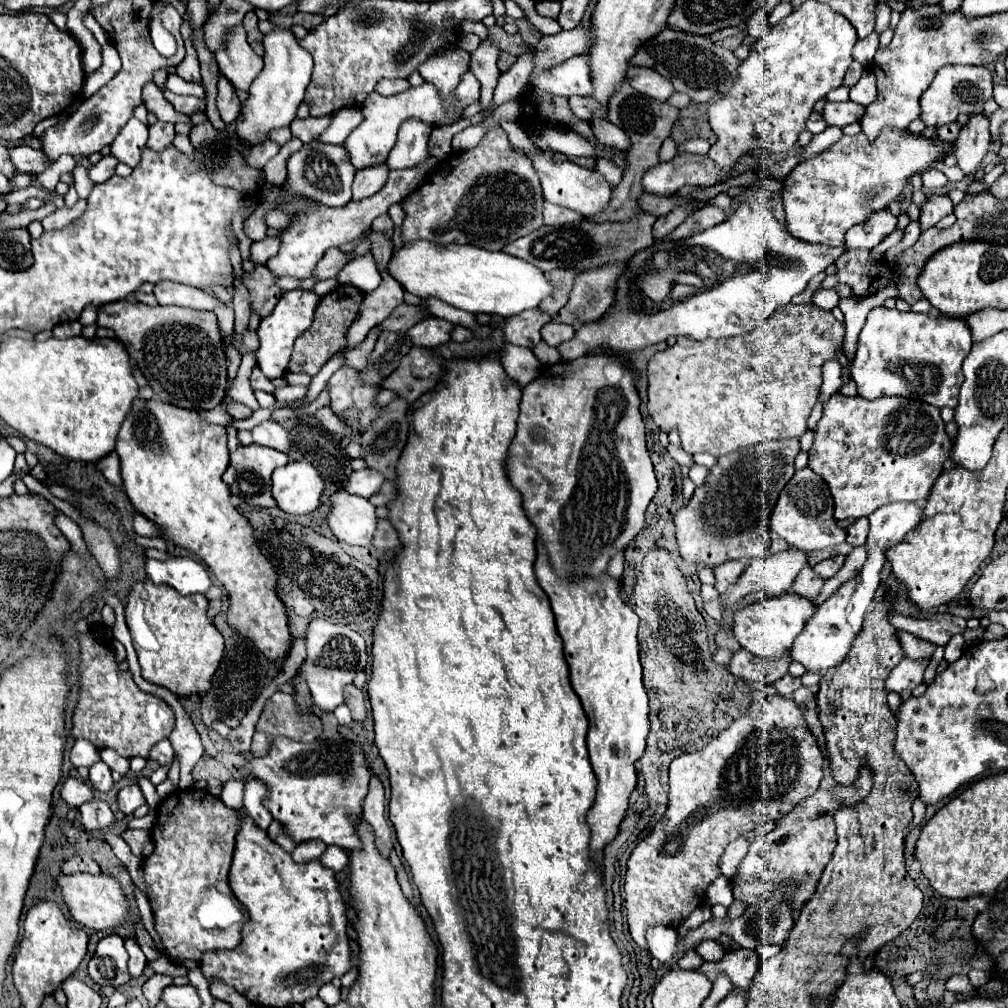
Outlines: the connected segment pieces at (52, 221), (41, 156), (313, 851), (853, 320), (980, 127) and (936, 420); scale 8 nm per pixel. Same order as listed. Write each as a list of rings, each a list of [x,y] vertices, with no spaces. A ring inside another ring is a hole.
[[[78,200],[72,208],[62,206],[62,208],[54,210],[52,214],[48,214],[48,216],[42,220],[42,226],[44,226],[44,230],[64,228],[64,226],[68,226],[72,220],[76,220],[84,210],[86,210],[86,200]]]
[[[26,144],[12,148],[12,162],[20,172],[26,174],[42,174],[52,164],[42,150],[34,150]]]
[[[306,840],[306,842],[300,842],[294,852],[292,852],[292,858],[296,862],[310,862],[314,858],[320,858],[326,850],[326,844],[320,842],[320,840]]]
[[[888,286],[884,290],[880,290],[878,294],[872,294],[864,300],[852,300],[852,298],[842,298],[838,308],[842,310],[844,314],[844,326],[846,326],[846,336],[844,336],[844,352],[846,352],[846,358],[848,358],[848,364],[844,366],[844,372],[842,372],[842,380],[850,380],[850,368],[852,368],[852,362],[854,362],[854,352],[856,352],[856,346],[858,346],[858,334],[862,330],[862,326],[866,324],[866,316],[870,312],[870,308],[874,306],[880,306],[884,304],[886,298],[896,298],[898,292],[894,286]]]
[[[972,116],[970,122],[962,128],[958,140],[956,140],[956,158],[958,166],[964,174],[974,174],[990,148],[990,132],[988,132],[988,118],[984,116]]]
[[[840,392],[832,394],[824,404],[824,414],[814,428],[814,444],[808,450],[808,466],[820,474],[834,498],[834,518],[862,518],[870,516],[876,508],[890,502],[918,502],[930,494],[930,488],[944,470],[948,452],[952,450],[952,440],[944,432],[944,422],[940,410],[926,402],[902,396],[884,396],[876,400],[866,400],[862,396],[848,398]]]

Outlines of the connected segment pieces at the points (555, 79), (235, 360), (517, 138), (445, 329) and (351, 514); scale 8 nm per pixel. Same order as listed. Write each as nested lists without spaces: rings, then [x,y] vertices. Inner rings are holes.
[[[574,56],[572,60],[552,68],[550,72],[530,78],[534,90],[552,92],[556,96],[592,96],[594,82],[590,70],[590,56]]]
[[[230,345],[227,351],[227,356],[229,359],[228,365],[228,388],[230,387],[231,381],[236,377],[240,363],[241,355],[235,350],[235,348]]]
[[[502,122],[502,128],[508,132],[510,142],[512,142],[518,150],[522,150],[524,154],[528,154],[528,156],[542,154],[542,150],[538,150],[536,146],[532,146],[532,140],[528,140],[526,132],[524,132],[522,128],[518,128],[518,124],[516,124],[516,122]]]
[[[428,318],[416,326],[412,326],[408,330],[408,336],[412,338],[414,346],[428,346],[428,348],[436,348],[442,344],[450,342],[454,324],[442,318]]]
[[[340,490],[332,494],[332,510],[328,516],[328,526],[338,540],[372,548],[372,538],[376,532],[376,506],[362,496],[348,494]]]

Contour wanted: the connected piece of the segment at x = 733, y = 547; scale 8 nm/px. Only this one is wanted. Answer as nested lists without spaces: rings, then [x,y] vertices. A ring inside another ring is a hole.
[[[786,438],[786,440],[762,442],[758,446],[740,448],[736,452],[720,456],[716,466],[710,470],[706,484],[702,488],[696,488],[688,506],[684,506],[682,510],[678,510],[674,514],[676,538],[678,538],[682,558],[696,562],[696,564],[706,564],[710,568],[716,568],[718,564],[728,562],[728,560],[766,556],[768,546],[770,546],[770,536],[768,536],[770,516],[768,516],[768,512],[772,512],[780,490],[786,486],[786,482],[796,472],[794,460],[796,460],[798,452],[800,452],[800,438]]]

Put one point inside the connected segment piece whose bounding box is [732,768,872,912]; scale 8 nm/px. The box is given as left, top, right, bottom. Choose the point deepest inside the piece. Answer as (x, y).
(800, 846)

